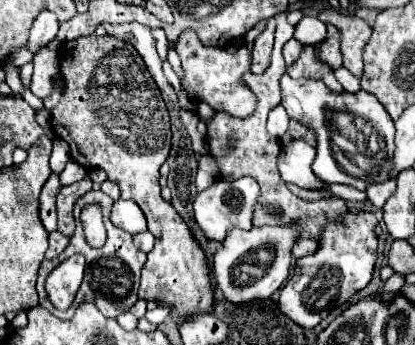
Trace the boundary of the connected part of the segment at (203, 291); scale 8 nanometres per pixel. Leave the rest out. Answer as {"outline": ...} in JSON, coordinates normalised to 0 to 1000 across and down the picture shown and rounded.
{"outline":[[[214,101],[176,119],[157,119],[142,142],[142,194],[157,229],[157,270],[147,293],[123,322],[123,374],[133,391],[166,414],[171,461],[186,467],[200,490],[248,490],[263,525],[277,525],[292,548],[296,577],[320,577],[354,629],[354,664],[373,687],[373,716],[354,733],[354,762],[340,786],[335,867],[378,872],[383,884],[412,890],[412,919],[431,942],[436,930],[470,919],[480,907],[508,907],[518,878],[518,849],[508,832],[508,803],[499,786],[499,751],[484,710],[460,681],[455,658],[422,612],[422,600],[388,571],[383,542],[383,484],[398,472],[412,432],[412,374],[407,374],[407,328],[359,217],[340,159],[325,148],[316,125],[277,113],[267,101]]]}

